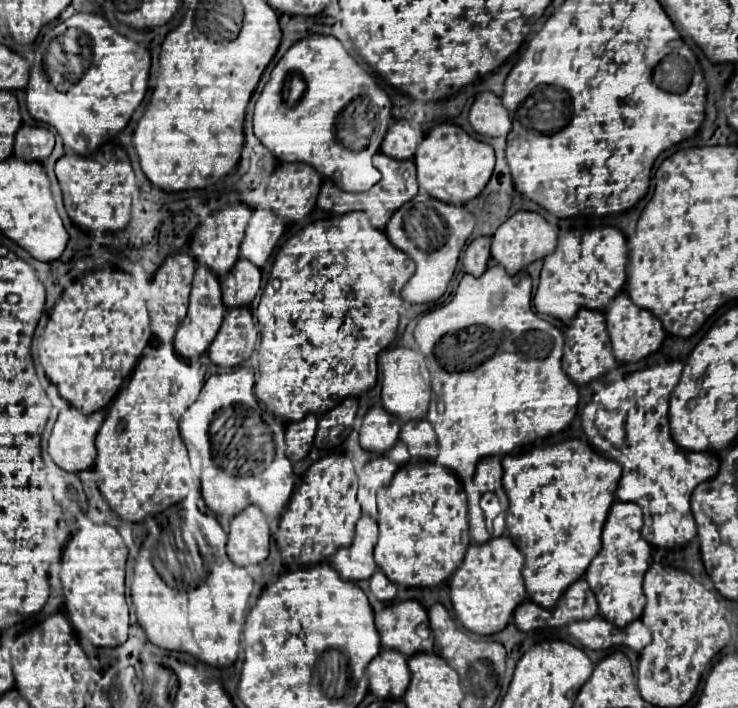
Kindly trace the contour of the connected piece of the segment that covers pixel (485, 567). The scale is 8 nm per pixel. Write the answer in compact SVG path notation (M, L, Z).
M508 536L492 538L486 544L472 544L462 566L450 578L450 598L460 624L480 636L504 630L516 606L526 600L522 568L524 556Z

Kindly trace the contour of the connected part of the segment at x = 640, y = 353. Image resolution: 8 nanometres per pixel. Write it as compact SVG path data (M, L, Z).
M618 294L612 304L606 310L606 322L608 322L608 334L612 340L614 356L620 362L638 362L646 358L648 354L656 352L664 340L664 328L662 322L648 310L638 308L626 294Z

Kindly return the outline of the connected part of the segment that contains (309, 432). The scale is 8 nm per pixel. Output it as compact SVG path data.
M306 416L306 420L292 422L286 427L285 441L288 446L286 454L292 462L300 462L302 458L308 456L308 452L312 448L314 434L316 434L316 426L318 426L318 418Z

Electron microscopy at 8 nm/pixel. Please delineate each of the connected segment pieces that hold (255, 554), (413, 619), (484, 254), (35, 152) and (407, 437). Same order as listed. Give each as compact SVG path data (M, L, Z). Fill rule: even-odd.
M250 506L232 518L226 552L236 566L264 562L268 558L268 544L268 522L258 506Z
M416 600L386 606L382 612L375 614L375 626L382 640L382 650L398 650L404 656L432 652L433 638L422 640L416 634L416 626L427 622L427 610Z
M476 238L472 240L472 244L466 248L464 252L464 272L472 274L472 276L482 276L488 268L488 260L490 260L490 238Z
M22 126L16 136L14 156L24 162L42 162L52 154L54 132L38 126Z
M412 420L402 426L400 440L408 446L410 456L434 460L438 456L438 442L428 420Z

